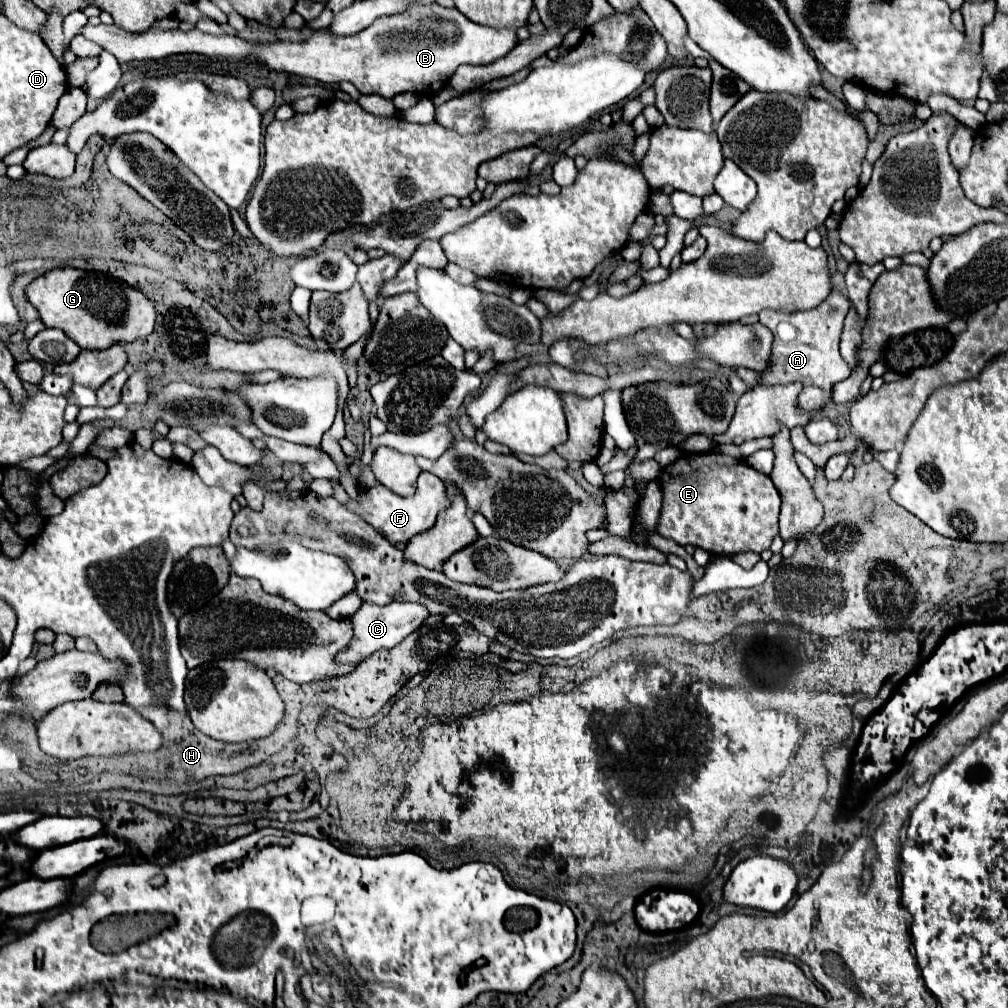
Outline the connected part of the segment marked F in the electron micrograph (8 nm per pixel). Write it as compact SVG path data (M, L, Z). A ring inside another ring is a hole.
M422 472L417 479L416 494L410 496L410 498L396 496L394 492L388 492L386 486L376 484L370 490L364 490L362 494L358 494L358 498L350 500L346 506L352 512L356 512L358 516L362 516L388 542L398 544L398 542L408 542L418 532L430 530L434 526L434 522L436 522L438 512L446 510L450 506L450 500L446 498L444 482L440 478L436 478L434 474Z

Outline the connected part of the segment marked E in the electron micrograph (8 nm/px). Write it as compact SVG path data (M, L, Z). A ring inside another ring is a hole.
M682 454L658 478L664 492L658 534L674 542L704 548L714 556L768 550L778 534L780 494L770 476L724 454ZM722 546L730 546L722 550Z

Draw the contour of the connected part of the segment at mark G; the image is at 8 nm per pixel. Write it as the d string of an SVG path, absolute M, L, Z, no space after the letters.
M70 266L54 268L32 280L26 286L26 296L48 328L62 330L80 348L102 350L112 344L134 342L154 330L154 304L150 304L142 292L136 292L136 288L100 272Z

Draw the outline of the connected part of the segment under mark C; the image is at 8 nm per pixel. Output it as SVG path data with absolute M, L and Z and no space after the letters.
M364 602L356 614L350 618L352 622L352 630L354 636L350 640L350 644L340 650L336 654L336 662L338 664L360 664L362 660L366 660L368 656L372 656L378 650L390 650L396 644L400 644L410 632L414 632L416 628L422 626L422 622L426 620L426 608L422 608L422 604L412 602L390 602L386 606L378 606L378 604L370 604Z

